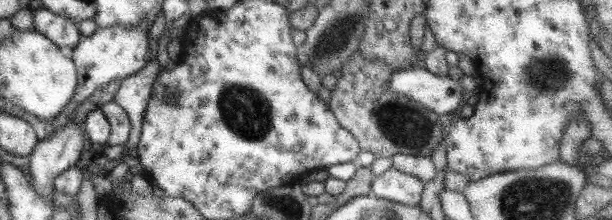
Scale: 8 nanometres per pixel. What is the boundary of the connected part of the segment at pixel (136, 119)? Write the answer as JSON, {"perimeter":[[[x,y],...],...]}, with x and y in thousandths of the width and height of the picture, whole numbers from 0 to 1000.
{"perimeter":[[[247,255],[235,305],[198,359],[193,409],[185,432],[185,464],[206,509],[214,568],[203,695],[225,650],[234,523],[258,318],[258,282]]]}

